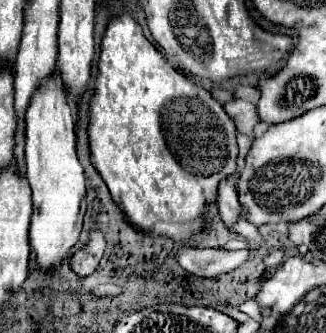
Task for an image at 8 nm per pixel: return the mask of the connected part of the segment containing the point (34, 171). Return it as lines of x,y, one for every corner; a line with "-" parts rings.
57,72
45,78
29,100
25,112
25,176
33,190
33,216
29,240
39,268
55,268
79,242
85,216
85,178
75,154
75,116
67,88

